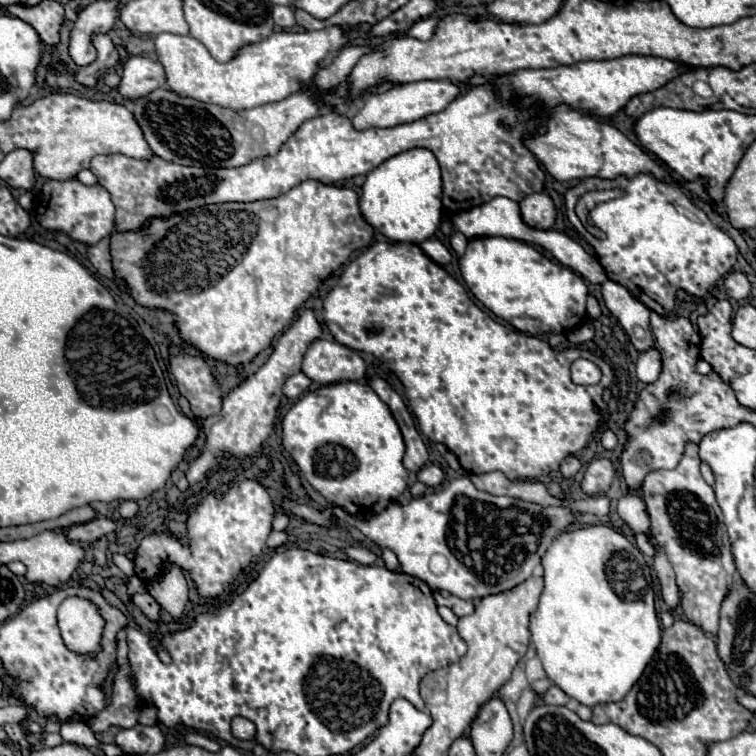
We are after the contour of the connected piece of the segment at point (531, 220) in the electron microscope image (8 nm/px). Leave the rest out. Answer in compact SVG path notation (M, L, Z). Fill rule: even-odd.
M531 194L521 200L521 216L525 224L539 230L549 230L555 224L555 206L553 200L545 194Z

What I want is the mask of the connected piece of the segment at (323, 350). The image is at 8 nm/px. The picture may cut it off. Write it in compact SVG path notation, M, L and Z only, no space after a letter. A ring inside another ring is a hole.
M315 340L305 352L303 372L317 384L333 384L363 380L367 376L367 364L351 348L329 340Z

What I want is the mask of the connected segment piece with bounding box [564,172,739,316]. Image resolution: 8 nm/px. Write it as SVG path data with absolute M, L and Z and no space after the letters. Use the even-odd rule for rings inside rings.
M641 172L633 178L617 176L613 180L587 178L575 188L571 188L564 198L568 220L575 226L575 230L589 242L589 245L595 248L599 264L605 268L607 278L623 284L631 294L635 292L637 298L647 308L651 308L653 312L661 316L669 316L673 312L675 290L681 288L689 296L703 298L705 294L711 292L711 288L717 286L717 282L737 262L739 250L735 242L709 220L707 224L703 224L679 212L675 206L675 200L689 200L689 198L685 198L685 194L681 192L677 184L659 180L653 174ZM617 186L621 186L627 192L627 196L599 204L589 214L591 224L599 226L607 234L605 240L597 240L585 230L585 226L577 218L575 204L583 194L591 190L607 190L607 188L617 188Z

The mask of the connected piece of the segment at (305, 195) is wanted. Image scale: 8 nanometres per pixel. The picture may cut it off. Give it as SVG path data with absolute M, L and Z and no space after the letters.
M305 180L301 184L297 184L295 188L291 188L289 192L271 198L271 200L259 200L259 202L251 202L251 204L239 204L239 202L227 202L227 204L211 204L211 206L203 206L197 208L189 214L179 214L167 220L151 220L151 228L147 228L147 232L123 232L123 234L115 234L111 238L111 254L113 254L113 264L115 264L115 274L119 276L119 280L127 280L127 284L131 284L131 296L141 304L141 306L149 306L149 308L163 308L171 314L177 316L177 328L179 334L189 340L197 350L213 356L215 360L227 362L227 364L247 364L251 362L261 350L265 350L273 336L277 336L295 316L297 308L303 306L303 302L319 288L319 284L331 276L339 266L343 266L349 256L357 250L357 248L365 248L373 242L373 228L371 224L367 224L367 220L363 218L361 210L359 210L359 196L355 190L351 188L339 188L333 184L323 184L319 180Z

